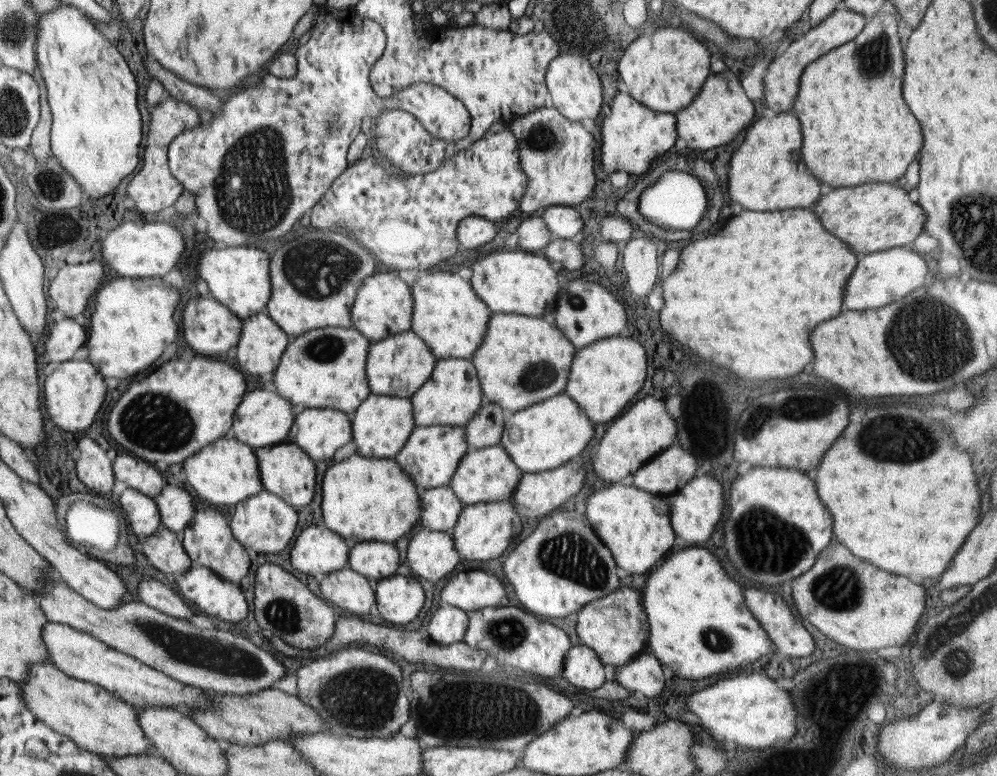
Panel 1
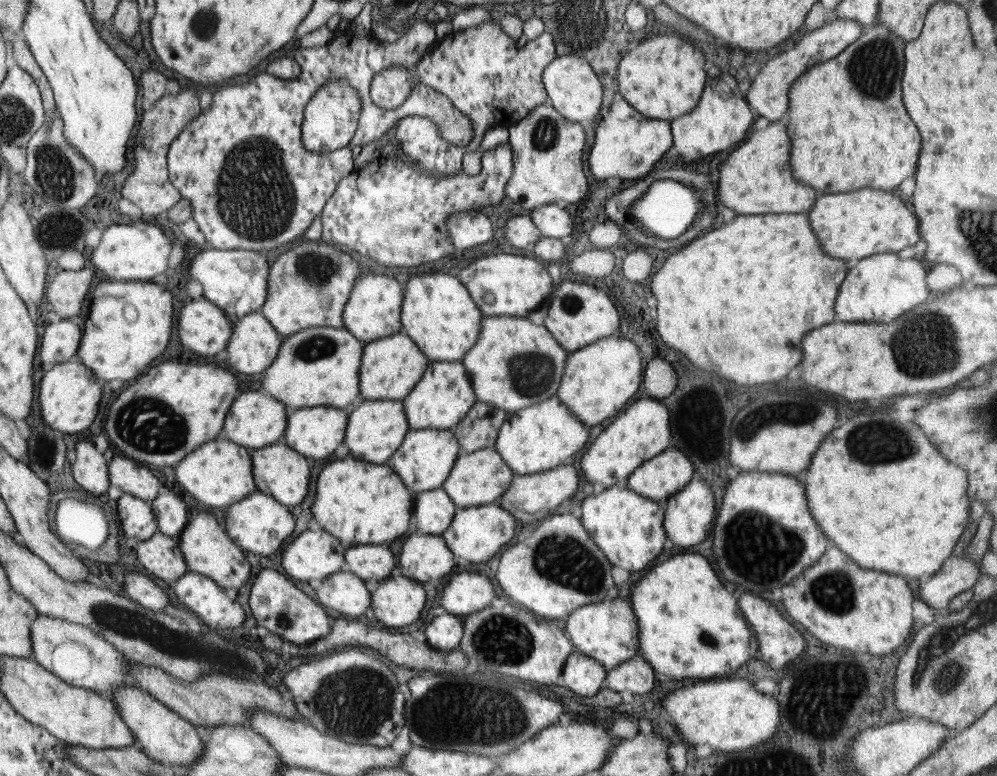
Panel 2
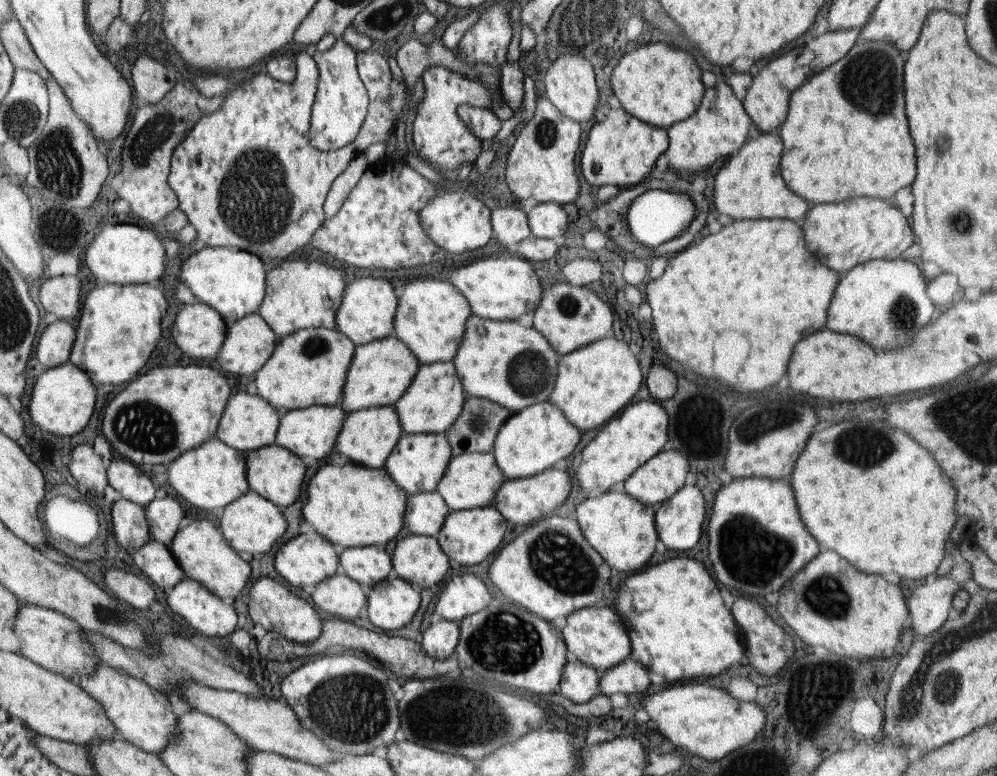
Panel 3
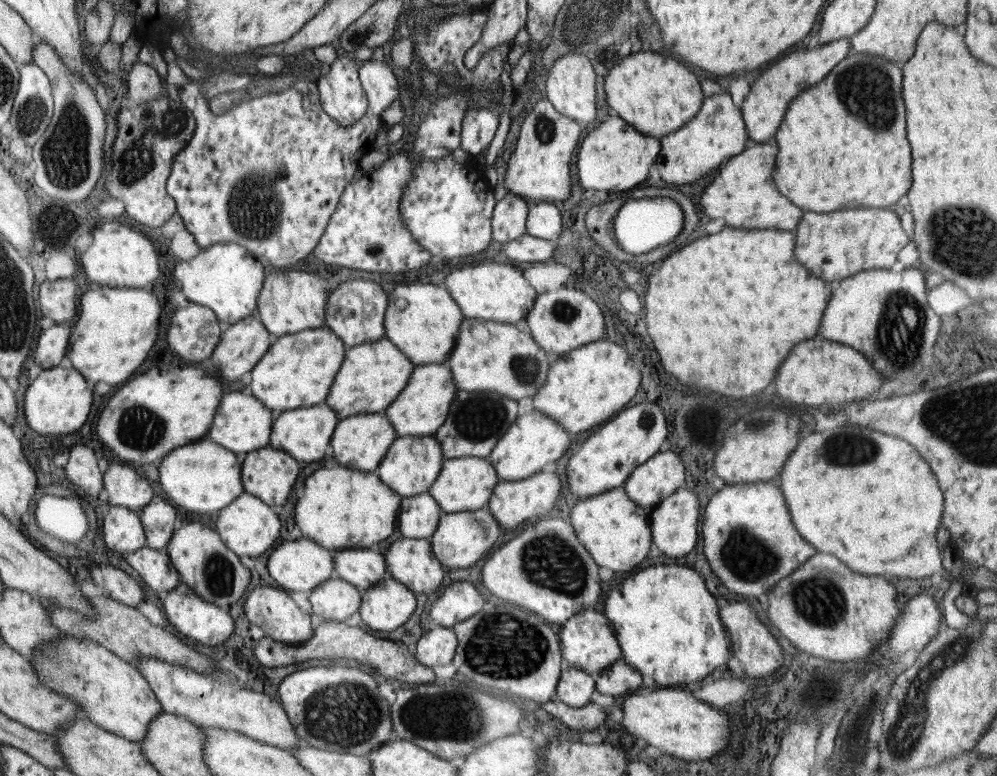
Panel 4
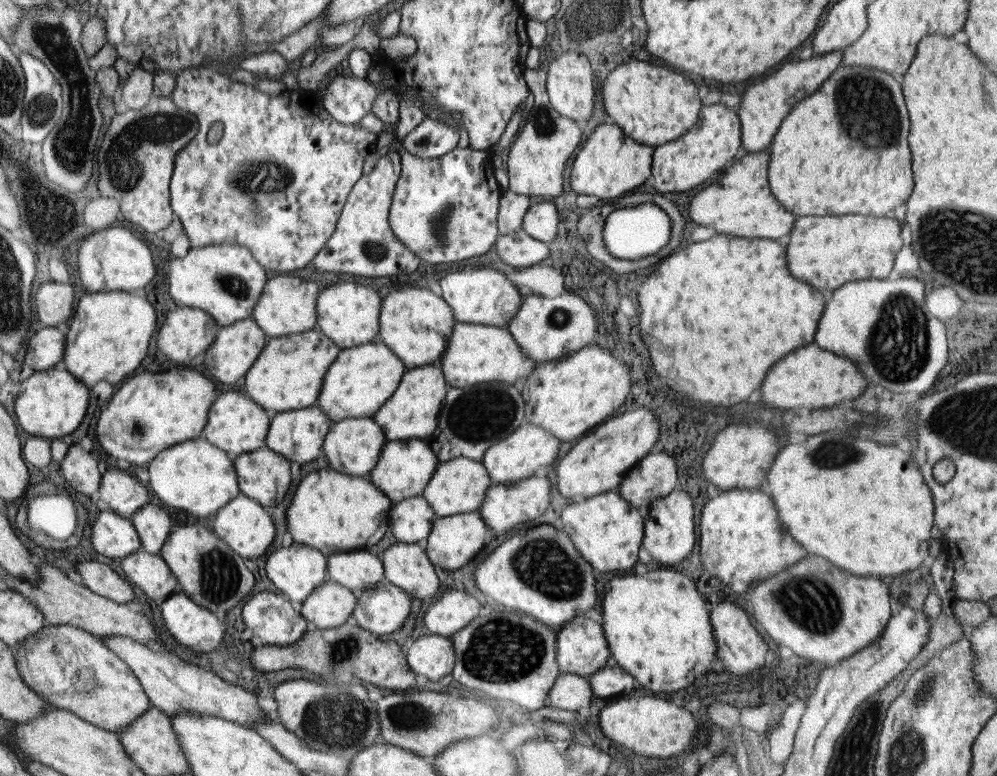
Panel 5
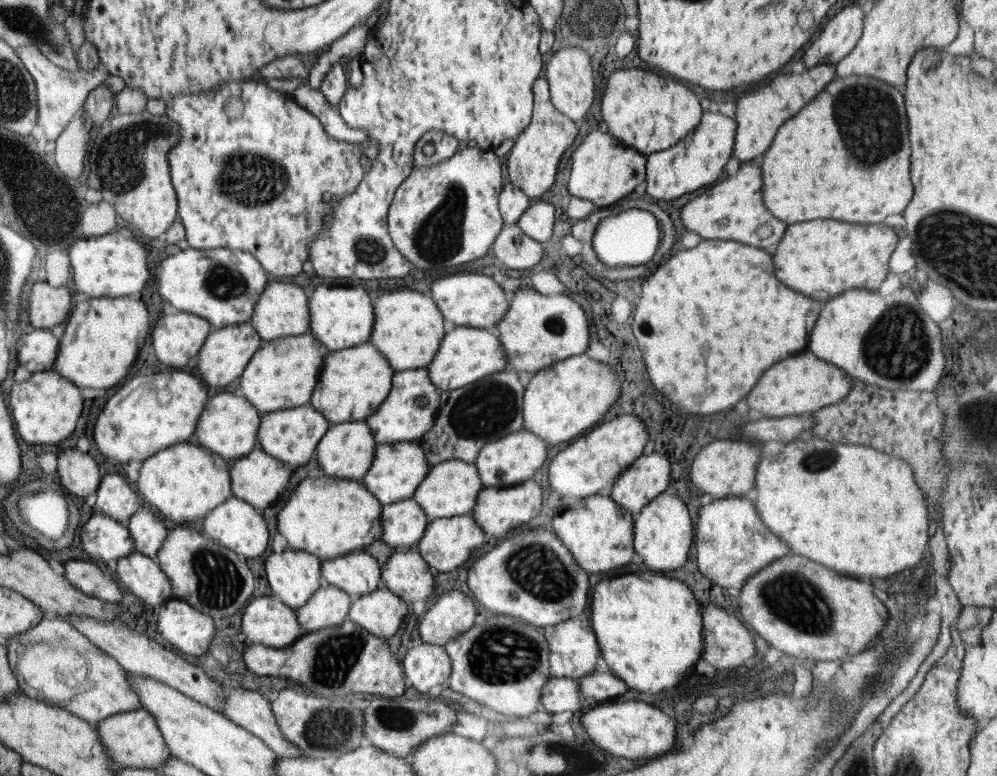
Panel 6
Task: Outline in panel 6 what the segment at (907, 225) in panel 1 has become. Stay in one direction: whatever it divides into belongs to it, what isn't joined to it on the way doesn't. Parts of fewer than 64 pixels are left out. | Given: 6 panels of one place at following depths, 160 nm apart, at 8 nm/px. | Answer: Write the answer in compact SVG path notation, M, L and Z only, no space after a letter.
M814 220L787 226L772 253L775 277L788 288L825 304L837 294L853 288L877 290L886 278L888 261L901 232L885 222L860 224L838 220Z

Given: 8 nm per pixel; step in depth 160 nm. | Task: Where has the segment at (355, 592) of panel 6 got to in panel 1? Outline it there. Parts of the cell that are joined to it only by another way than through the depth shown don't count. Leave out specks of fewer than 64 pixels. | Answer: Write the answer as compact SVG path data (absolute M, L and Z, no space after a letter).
M370 541L356 544L349 552L349 568L366 578L391 577L399 566L398 550L392 543Z

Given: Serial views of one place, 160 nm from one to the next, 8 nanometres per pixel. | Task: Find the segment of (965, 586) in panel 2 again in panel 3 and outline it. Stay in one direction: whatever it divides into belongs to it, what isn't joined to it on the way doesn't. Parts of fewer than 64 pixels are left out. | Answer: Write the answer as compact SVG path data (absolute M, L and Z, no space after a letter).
M948 573L928 576L926 583L915 588L906 601L908 626L919 637L936 632L953 614L953 596L963 587Z

